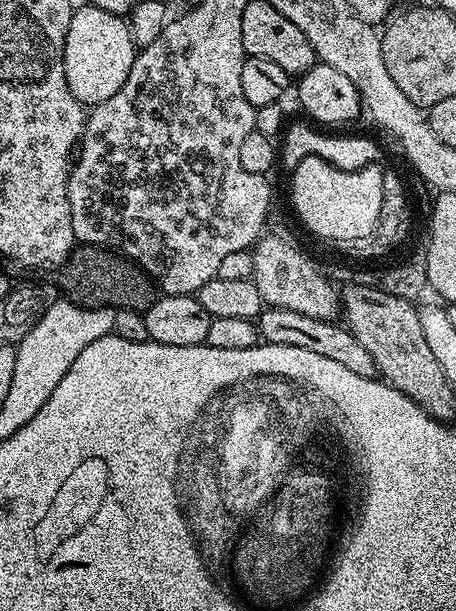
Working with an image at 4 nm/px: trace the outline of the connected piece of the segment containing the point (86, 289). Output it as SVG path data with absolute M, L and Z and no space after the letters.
M77 244L55 273L59 292L75 305L87 305L90 309L106 305L115 310L133 309L143 313L158 296L152 278L135 261L102 245Z

